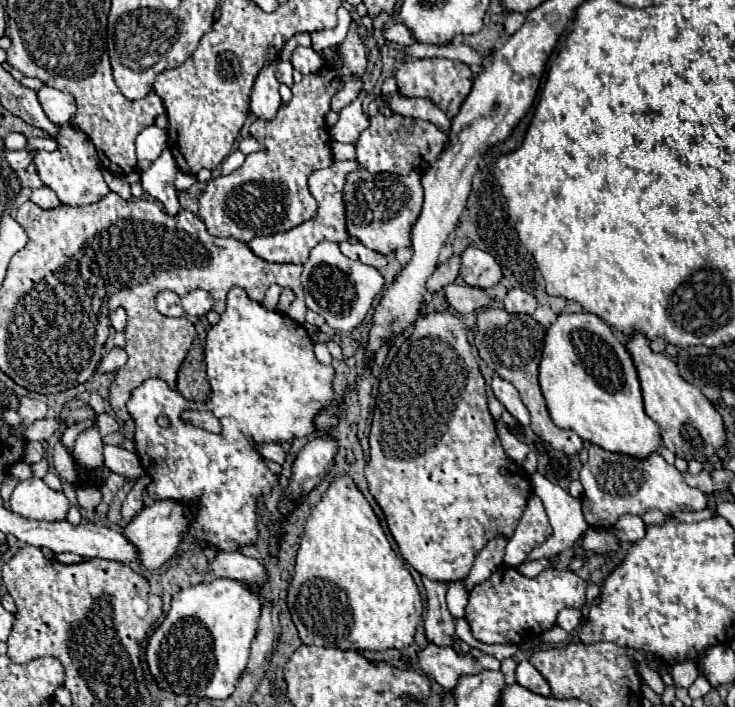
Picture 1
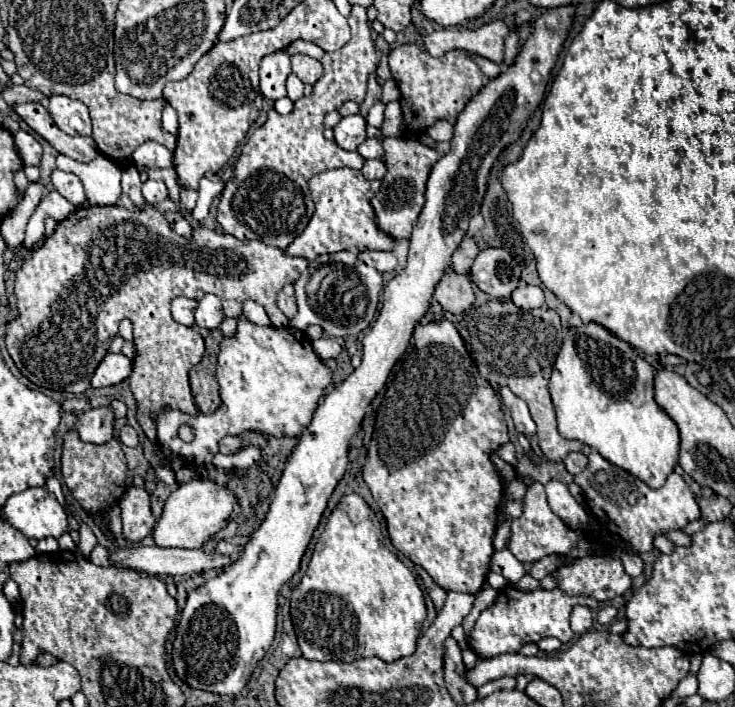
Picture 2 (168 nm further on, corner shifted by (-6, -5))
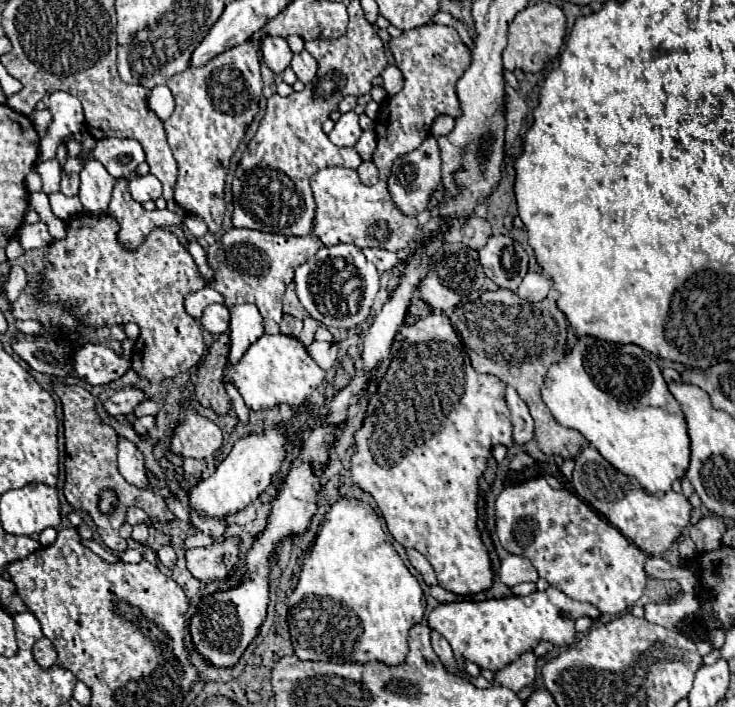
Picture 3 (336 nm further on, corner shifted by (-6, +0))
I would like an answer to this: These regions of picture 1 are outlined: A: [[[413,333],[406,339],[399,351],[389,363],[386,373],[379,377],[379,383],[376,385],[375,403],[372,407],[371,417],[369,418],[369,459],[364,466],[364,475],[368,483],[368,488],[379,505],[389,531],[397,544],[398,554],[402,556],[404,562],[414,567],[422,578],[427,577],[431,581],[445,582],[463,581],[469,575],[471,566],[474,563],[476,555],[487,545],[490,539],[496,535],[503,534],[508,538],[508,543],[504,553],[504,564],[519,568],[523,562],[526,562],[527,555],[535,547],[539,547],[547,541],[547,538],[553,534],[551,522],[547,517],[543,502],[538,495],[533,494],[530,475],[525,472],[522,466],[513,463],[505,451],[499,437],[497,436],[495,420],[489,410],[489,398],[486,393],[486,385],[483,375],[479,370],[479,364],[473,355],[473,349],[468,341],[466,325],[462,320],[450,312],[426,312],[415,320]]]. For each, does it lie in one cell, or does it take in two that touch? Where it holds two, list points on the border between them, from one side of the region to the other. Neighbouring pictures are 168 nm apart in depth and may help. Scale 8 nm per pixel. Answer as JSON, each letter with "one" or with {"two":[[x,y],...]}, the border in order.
{"A":{"two":[[533,494],[526,501],[526,505],[510,538]]}}

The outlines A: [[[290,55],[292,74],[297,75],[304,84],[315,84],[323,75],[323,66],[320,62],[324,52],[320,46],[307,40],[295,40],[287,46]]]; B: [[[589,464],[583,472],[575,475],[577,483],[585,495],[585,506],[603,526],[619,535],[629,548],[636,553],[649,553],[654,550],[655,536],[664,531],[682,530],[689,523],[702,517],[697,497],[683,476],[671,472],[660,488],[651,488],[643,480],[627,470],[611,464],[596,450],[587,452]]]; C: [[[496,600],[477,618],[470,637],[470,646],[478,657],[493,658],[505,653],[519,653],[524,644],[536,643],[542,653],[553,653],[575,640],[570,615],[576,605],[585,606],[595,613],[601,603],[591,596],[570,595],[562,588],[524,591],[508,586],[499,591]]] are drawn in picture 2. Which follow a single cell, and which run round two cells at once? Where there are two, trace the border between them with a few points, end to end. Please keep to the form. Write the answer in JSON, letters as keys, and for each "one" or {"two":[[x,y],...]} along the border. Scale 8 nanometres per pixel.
{"A":{"two":[[290,56],[301,53],[310,55],[319,61]]},"B":"one","C":{"two":[[536,643],[547,635],[553,635],[561,642],[563,647]]}}

